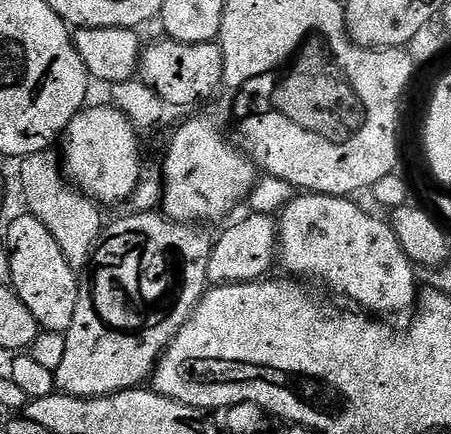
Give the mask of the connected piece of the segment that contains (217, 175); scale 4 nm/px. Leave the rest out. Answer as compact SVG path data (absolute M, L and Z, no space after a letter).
M188 119L181 125L164 155L162 211L169 219L175 219L178 223L209 225L226 218L243 199L245 202L251 196L252 188L258 182L258 167L249 156L233 146L226 135L225 139L223 133L208 119Z

